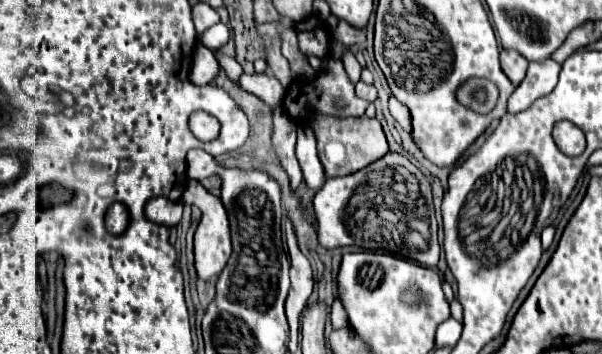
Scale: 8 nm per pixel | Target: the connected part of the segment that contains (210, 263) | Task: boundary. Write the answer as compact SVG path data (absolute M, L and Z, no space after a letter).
M191 179L187 183L187 189L184 190L181 201L186 204L195 205L201 209L201 221L199 227L195 231L195 269L197 275L201 279L215 279L223 267L229 261L231 255L231 235L229 235L229 219L227 219L227 211L223 209L223 203L219 197L211 195L199 181Z

